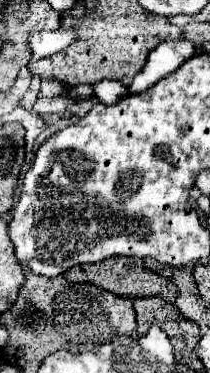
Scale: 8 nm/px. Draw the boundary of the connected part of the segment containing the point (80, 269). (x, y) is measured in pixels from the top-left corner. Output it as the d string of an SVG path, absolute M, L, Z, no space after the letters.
M113 256L109 260L103 262L95 262L95 264L81 264L75 266L71 270L65 272L65 278L71 282L91 282L99 288L105 288L117 296L125 296L125 298L147 298L147 296L157 296L163 298L171 304L177 302L179 296L179 288L175 286L175 282L171 278L167 278L165 274L159 274L155 270L149 268L149 264L145 264L147 258L129 258L129 256Z

